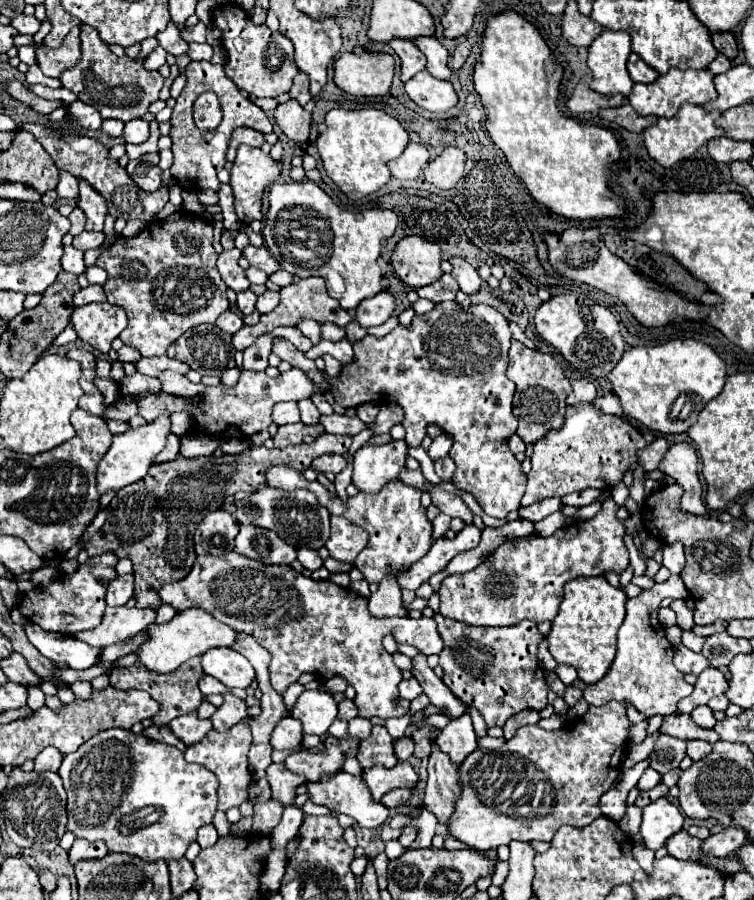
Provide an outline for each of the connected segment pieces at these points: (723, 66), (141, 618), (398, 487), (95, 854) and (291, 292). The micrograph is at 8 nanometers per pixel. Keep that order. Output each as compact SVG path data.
M718 54L712 62L710 62L710 66L708 66L708 70L712 72L712 74L722 74L722 72L728 72L728 68L730 68L732 64L730 64L730 60L724 56L724 54Z
M128 606L106 608L106 614L104 614L100 626L96 626L88 632L74 634L74 638L82 640L86 644L104 648L108 644L118 644L118 642L138 634L154 620L156 620L156 610L136 608L136 606L134 608L128 608Z
M274 466L268 470L266 474L268 478L268 486L272 488L282 488L282 490L296 490L296 488L308 488L318 496L318 502L322 506L326 506L330 510L330 514L334 516L344 516L348 518L352 524L360 526L362 530L368 532L368 546L358 554L354 566L364 574L364 578L368 580L368 584L380 584L386 576L398 576L404 570L408 570L408 566L412 566L412 562L418 562L432 544L432 522L426 516L426 508L420 502L422 492L416 488L406 486L404 482L400 482L398 478L388 482L380 494L364 494L358 492L356 496L348 498L346 502L340 500L338 496L334 496L328 488L324 488L318 480L308 482L304 480L302 472L296 472L288 466Z
M76 838L72 848L68 850L70 862L76 864L78 860L90 860L90 858L102 858L108 854L108 846L104 842L88 842L84 838Z
M312 276L312 278L306 278L306 280L294 282L294 284L290 284L290 286L284 286L284 288L280 290L280 294L282 294L280 306L268 314L270 318L266 318L266 314L264 314L264 316L260 316L260 320L256 326L252 326L252 328L250 328L250 326L244 326L242 330L238 330L238 332L234 334L232 344L234 344L236 350L248 348L260 334L271 332L273 328L278 326L294 326L300 318L312 318L312 320L316 320L316 322L320 322L320 324L322 324L322 322L334 322L334 324L340 324L340 326L346 326L346 324L352 320L350 312L346 312L334 298L328 296L326 286L324 286L324 278Z

